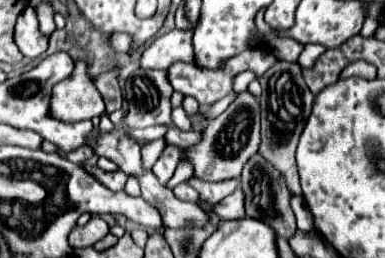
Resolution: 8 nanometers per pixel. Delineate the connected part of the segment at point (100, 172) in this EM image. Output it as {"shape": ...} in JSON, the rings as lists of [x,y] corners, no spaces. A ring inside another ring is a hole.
{"shape":[[[84,165],[84,169],[88,169],[88,171],[92,171],[92,175],[96,175],[96,179],[100,179],[100,183],[104,183],[108,189],[112,189],[112,191],[120,191],[120,189],[124,189],[124,185],[126,185],[126,175],[124,173],[120,173],[120,171],[104,171],[104,169],[100,169],[100,167],[90,167],[90,165]]]}

